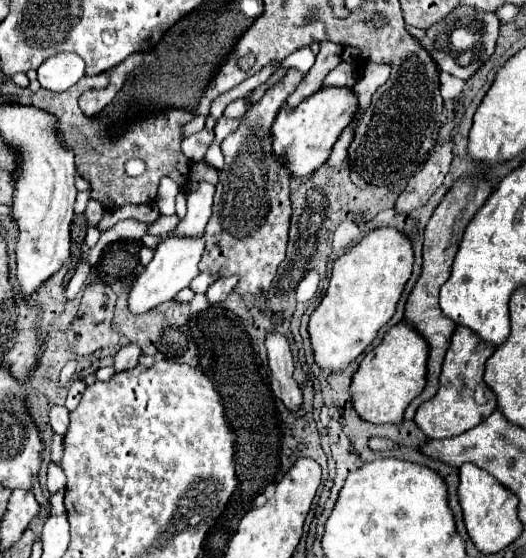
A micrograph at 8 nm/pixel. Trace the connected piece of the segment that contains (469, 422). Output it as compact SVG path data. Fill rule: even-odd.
M457 327L453 337L451 337L451 345L449 351L445 355L443 361L443 369L439 375L439 391L425 401L415 415L415 423L417 427L429 437L429 439L445 439L445 437L455 437L465 433L467 429L473 429L475 425L479 425L485 417L489 417L497 403L495 403L495 395L491 393L491 389L483 383L483 373L485 373L485 361L491 357L493 349L485 343L481 343L467 327ZM473 395L487 395L487 403L477 403L473 399Z

